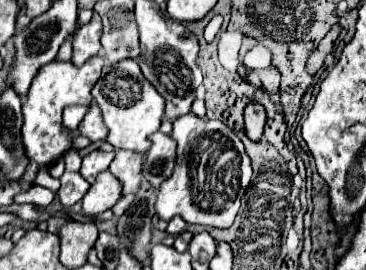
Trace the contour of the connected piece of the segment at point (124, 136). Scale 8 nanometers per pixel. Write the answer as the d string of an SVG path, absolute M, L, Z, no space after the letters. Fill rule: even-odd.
M122 59L104 67L98 83L92 89L92 97L98 103L104 123L110 131L106 137L110 145L130 151L146 151L146 147L150 147L148 137L160 129L166 103L162 95L154 91L154 85L142 75L136 59Z

